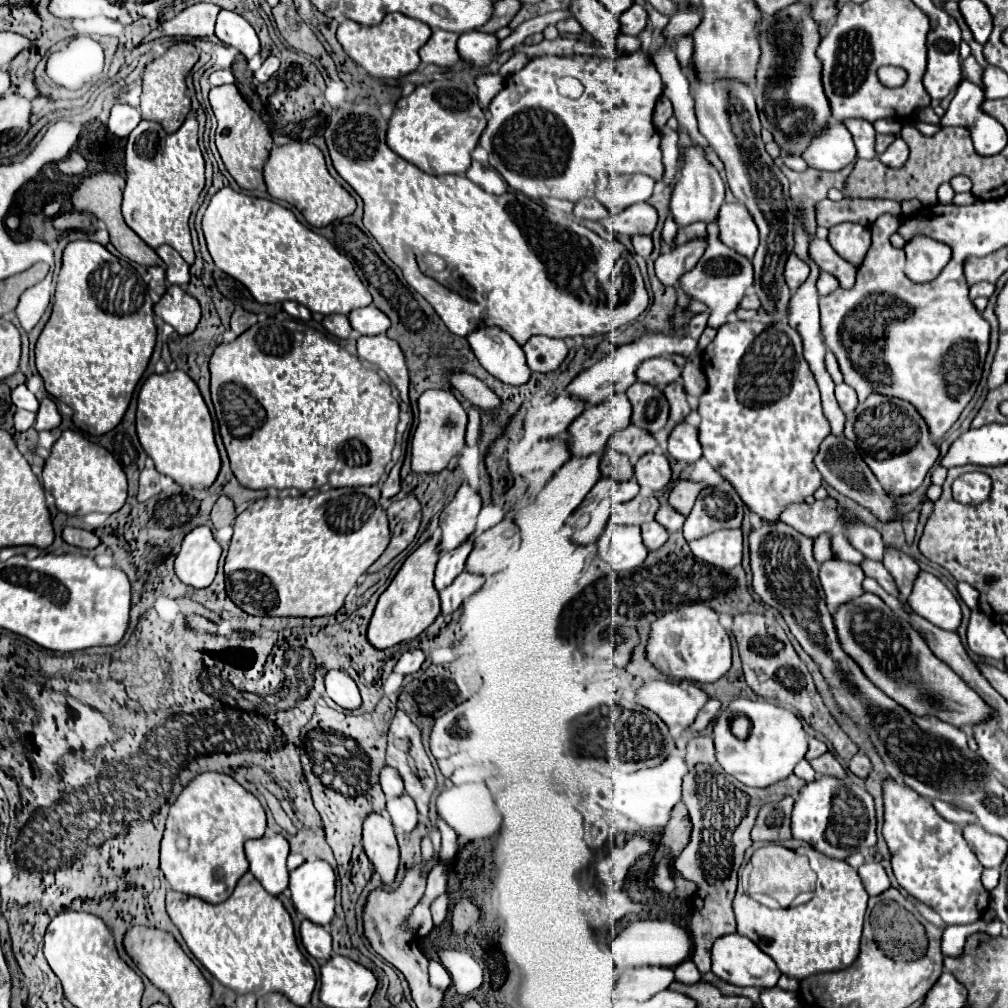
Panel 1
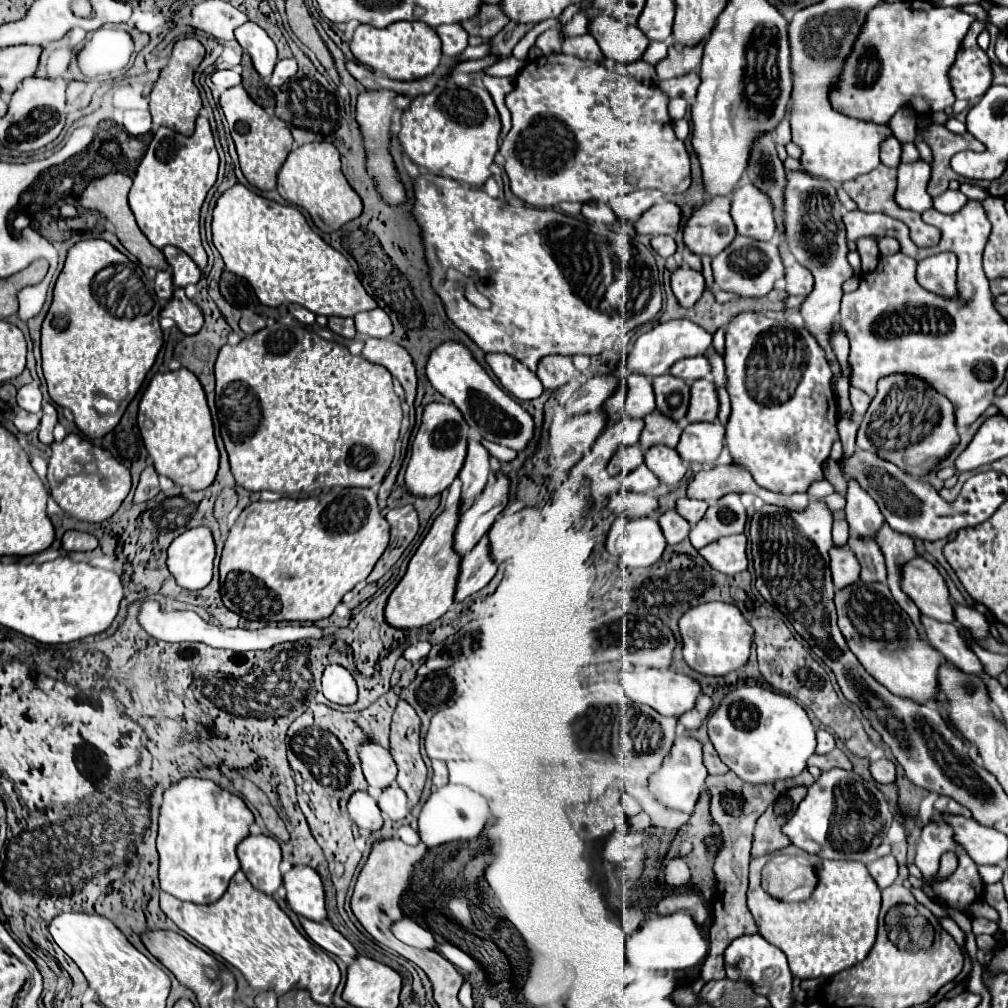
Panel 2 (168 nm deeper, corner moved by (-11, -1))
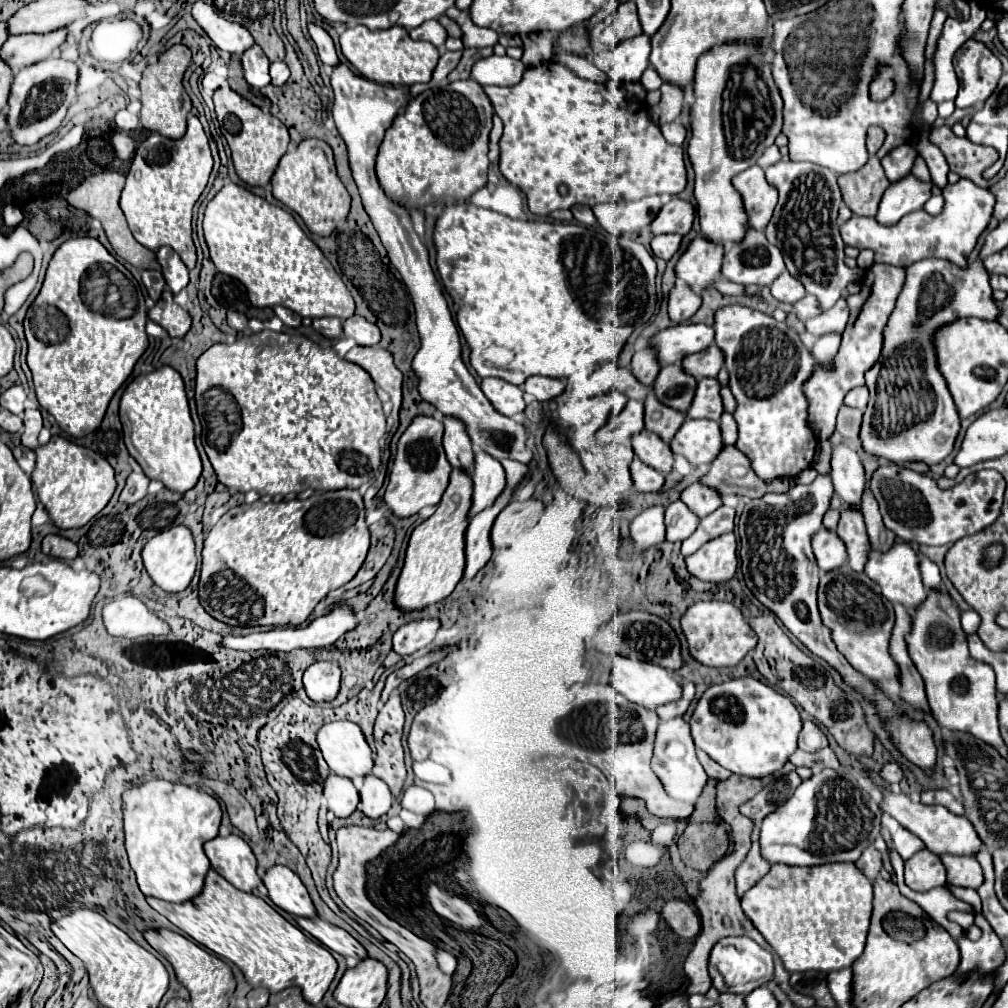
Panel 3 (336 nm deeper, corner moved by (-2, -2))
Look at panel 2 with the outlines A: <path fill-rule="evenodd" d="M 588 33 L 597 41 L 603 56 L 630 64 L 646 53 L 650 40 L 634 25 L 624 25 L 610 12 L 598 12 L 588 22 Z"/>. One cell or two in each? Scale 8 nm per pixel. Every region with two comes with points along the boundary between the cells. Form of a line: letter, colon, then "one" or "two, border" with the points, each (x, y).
A: one

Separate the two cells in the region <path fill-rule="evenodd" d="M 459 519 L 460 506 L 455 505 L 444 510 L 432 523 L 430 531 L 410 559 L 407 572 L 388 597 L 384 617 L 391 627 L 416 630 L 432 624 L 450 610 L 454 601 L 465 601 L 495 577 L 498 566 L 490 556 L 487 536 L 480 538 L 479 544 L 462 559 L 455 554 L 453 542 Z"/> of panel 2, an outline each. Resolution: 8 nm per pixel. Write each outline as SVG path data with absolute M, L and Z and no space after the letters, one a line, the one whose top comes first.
M455 505L444 510L432 523L430 531L410 559L407 572L388 597L384 617L391 627L402 630L421 629L443 617L454 604L461 559L453 550L453 542L459 519L460 506Z
M484 536L480 538L479 544L460 560L454 601L465 601L470 595L483 589L495 577L497 570L498 566L490 556L488 538Z

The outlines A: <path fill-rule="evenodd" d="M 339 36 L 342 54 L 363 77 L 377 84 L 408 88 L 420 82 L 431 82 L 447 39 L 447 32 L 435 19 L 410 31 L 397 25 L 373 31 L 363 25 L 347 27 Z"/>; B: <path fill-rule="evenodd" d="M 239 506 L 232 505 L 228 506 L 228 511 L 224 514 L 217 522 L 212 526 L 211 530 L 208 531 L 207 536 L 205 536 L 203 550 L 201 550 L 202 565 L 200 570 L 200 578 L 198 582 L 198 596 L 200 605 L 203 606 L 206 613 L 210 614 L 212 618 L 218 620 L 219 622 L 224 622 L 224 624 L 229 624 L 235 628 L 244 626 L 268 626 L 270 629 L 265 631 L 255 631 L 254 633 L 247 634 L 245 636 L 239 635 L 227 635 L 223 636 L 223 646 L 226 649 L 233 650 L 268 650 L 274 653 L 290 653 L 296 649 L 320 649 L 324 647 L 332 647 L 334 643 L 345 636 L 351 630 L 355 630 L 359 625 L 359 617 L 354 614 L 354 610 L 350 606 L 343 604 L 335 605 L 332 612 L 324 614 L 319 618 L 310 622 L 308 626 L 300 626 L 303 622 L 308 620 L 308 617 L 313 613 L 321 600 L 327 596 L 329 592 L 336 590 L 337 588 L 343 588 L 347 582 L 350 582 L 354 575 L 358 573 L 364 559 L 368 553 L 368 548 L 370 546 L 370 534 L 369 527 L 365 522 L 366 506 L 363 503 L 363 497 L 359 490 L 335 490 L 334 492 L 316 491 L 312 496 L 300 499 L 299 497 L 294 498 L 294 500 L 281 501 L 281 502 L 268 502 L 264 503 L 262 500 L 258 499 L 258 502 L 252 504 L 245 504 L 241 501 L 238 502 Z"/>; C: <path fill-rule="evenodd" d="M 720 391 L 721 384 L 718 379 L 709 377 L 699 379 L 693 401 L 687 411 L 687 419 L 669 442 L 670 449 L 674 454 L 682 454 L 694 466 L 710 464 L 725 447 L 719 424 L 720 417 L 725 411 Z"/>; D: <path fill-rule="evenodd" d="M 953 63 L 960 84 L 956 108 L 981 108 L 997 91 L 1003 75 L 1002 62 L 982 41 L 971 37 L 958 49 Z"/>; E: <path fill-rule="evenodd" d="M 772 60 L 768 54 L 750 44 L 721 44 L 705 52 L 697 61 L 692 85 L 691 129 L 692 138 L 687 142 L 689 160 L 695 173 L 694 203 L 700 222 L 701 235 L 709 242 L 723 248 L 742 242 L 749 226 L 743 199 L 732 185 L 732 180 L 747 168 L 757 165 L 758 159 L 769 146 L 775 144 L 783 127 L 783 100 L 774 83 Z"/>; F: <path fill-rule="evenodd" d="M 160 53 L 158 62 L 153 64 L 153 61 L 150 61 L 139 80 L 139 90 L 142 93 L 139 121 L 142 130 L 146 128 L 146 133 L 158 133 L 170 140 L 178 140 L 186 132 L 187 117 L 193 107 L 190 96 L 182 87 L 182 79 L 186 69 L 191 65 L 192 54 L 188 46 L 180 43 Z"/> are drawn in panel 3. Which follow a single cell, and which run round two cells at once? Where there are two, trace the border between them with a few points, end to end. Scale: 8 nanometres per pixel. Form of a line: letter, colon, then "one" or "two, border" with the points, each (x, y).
A: two, border (408, 31), (407, 33), (413, 39), (429, 41), (441, 50)
B: two, border (299, 626), (273, 626), (270, 628)
C: two, border (687, 418), (707, 418), (718, 421)
D: one
E: one
F: one

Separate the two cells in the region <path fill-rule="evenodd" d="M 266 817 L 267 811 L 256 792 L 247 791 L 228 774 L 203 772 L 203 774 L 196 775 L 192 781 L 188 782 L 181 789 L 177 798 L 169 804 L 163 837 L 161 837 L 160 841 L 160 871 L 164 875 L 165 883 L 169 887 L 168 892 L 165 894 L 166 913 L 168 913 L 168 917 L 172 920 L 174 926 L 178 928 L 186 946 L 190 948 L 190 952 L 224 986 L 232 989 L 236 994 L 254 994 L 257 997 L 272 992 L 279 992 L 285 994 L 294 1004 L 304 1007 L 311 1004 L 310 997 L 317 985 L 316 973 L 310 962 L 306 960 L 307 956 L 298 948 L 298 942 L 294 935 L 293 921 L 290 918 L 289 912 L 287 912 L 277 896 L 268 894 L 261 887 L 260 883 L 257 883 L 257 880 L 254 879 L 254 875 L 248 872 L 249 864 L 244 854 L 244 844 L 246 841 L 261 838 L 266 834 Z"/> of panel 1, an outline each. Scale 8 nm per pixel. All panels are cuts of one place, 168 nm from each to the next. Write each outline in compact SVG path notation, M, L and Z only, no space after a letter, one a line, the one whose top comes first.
M228 774L196 775L169 804L160 841L160 871L169 889L209 904L227 900L239 878L248 872L244 844L266 834L266 817L256 792L247 791Z
M250 872L243 873L232 894L220 904L209 904L194 896L169 889L165 894L165 907L168 917L178 928L190 952L218 981L236 994L254 994L261 997L268 993L279 992L298 1006L311 1004L310 997L316 988L317 977L314 968L306 960L307 956L298 948L291 916L279 898L268 894Z

